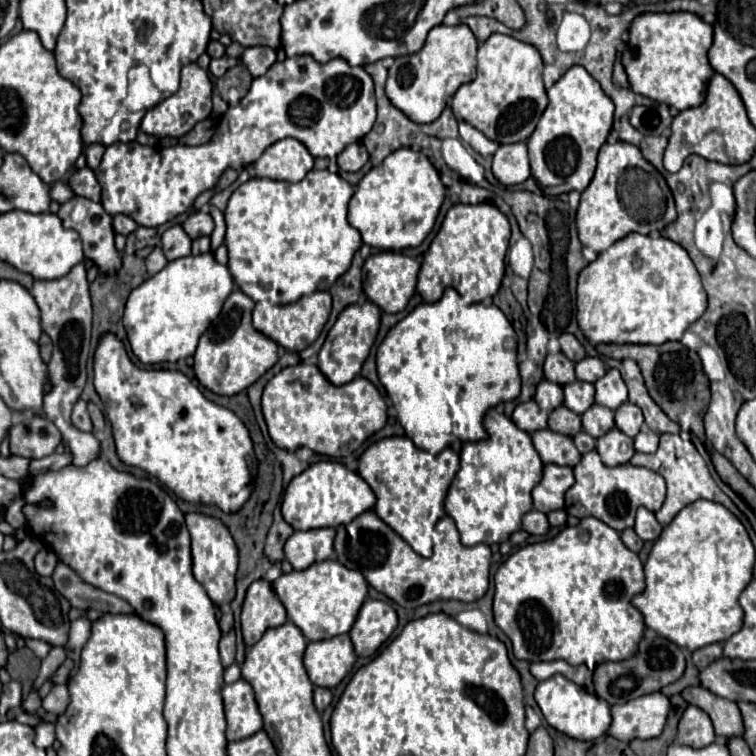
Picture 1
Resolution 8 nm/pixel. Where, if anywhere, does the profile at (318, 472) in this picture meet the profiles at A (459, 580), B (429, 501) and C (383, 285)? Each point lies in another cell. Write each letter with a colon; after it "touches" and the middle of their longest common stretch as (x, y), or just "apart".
A: touches (354, 518)
B: touches (369, 486)
C: apart

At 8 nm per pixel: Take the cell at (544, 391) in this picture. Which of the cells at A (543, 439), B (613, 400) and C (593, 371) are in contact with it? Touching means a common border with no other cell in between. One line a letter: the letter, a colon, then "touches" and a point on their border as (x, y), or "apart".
A: apart
B: apart
C: apart

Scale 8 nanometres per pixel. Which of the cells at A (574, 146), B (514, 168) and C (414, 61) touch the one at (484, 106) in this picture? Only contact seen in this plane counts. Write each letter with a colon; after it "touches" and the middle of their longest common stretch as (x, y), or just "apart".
A: touches (541, 115)
B: touches (512, 142)
C: touches (475, 72)

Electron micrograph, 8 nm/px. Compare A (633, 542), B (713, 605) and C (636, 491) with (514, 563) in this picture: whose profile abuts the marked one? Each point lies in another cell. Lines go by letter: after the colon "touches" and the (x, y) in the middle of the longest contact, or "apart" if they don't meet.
A: touches (626, 545)
B: touches (637, 595)
C: touches (602, 521)

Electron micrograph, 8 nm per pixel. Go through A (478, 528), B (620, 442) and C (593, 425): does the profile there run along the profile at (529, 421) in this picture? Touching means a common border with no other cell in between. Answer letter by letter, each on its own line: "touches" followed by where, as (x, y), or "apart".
A: touches (519, 427)
B: apart
C: apart

